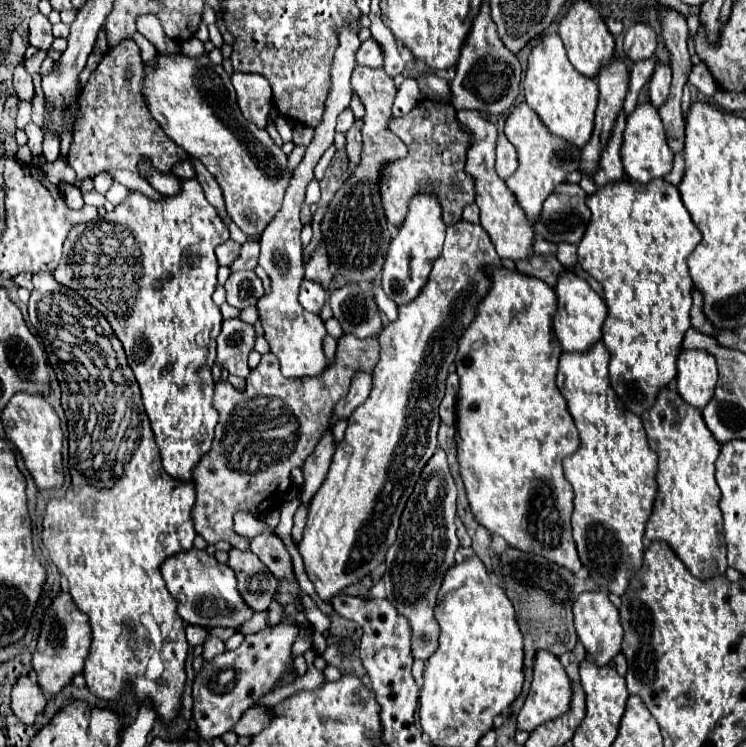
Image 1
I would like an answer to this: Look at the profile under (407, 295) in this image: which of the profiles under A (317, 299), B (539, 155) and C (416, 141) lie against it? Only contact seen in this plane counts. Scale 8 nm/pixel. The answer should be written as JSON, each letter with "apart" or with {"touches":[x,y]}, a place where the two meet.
{"A":"apart","B":"apart","C":{"touches":[435,196]}}

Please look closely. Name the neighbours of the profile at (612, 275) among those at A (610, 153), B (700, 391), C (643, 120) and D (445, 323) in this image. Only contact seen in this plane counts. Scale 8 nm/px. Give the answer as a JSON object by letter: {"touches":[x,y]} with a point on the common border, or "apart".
{"A":{"touches":[610,182]},"B":{"touches":[676,364]},"C":{"touches":[641,181]},"D":"apart"}

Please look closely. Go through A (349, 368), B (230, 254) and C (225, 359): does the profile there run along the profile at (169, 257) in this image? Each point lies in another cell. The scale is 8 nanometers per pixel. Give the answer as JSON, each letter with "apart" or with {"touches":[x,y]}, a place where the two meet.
{"A":{"touches":[214,430]},"B":{"touches":[215,249]},"C":{"touches":[216,341]}}

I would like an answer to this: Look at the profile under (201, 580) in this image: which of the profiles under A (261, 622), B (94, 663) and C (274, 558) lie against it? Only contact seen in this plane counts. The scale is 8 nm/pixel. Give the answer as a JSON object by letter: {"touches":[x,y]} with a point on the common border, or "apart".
{"A":{"touches":[245,621]},"B":{"touches":[165,585]},"C":"apart"}

